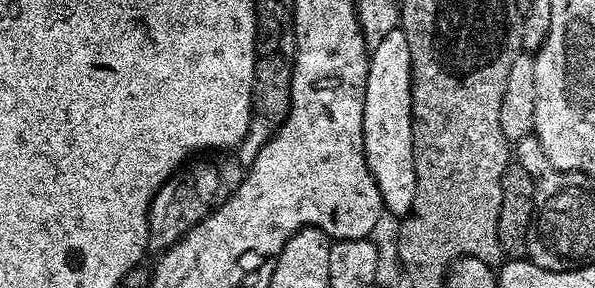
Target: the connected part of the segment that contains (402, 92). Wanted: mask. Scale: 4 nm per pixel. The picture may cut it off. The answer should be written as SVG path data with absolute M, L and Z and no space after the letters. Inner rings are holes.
M401 27L388 31L379 45L369 50L370 62L366 76L366 94L364 95L364 151L371 175L380 187L382 203L387 214L409 214L410 204L414 202L416 189L416 171L414 170L414 132L412 131L412 95L410 94L410 76L412 75L412 51L408 51L408 39Z

